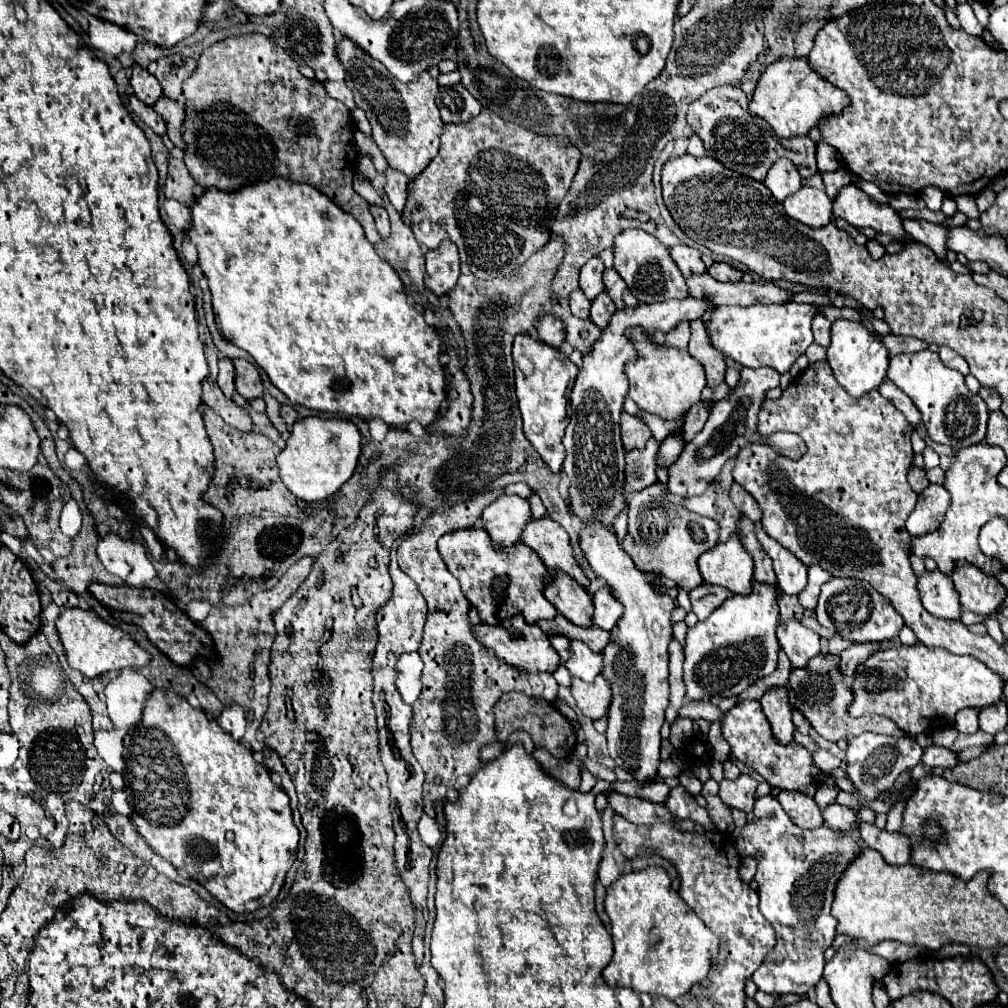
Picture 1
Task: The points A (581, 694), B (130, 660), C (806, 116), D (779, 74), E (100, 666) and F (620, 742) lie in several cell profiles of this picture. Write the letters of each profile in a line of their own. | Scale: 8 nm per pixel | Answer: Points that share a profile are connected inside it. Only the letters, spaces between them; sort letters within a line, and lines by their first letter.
A
B E
C D
F

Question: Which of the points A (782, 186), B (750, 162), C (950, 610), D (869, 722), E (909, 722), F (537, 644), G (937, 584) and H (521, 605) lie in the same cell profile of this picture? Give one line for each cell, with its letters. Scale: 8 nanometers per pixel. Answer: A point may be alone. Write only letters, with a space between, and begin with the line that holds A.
A
B
C G
D
E
F
H

